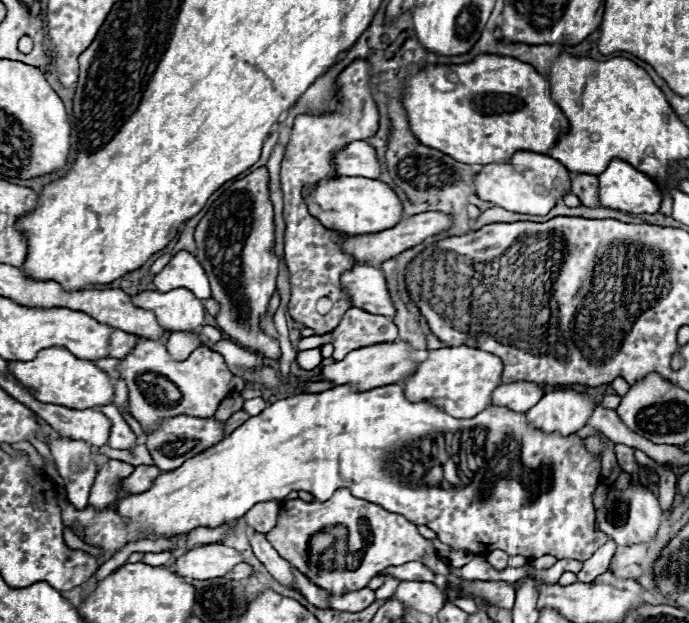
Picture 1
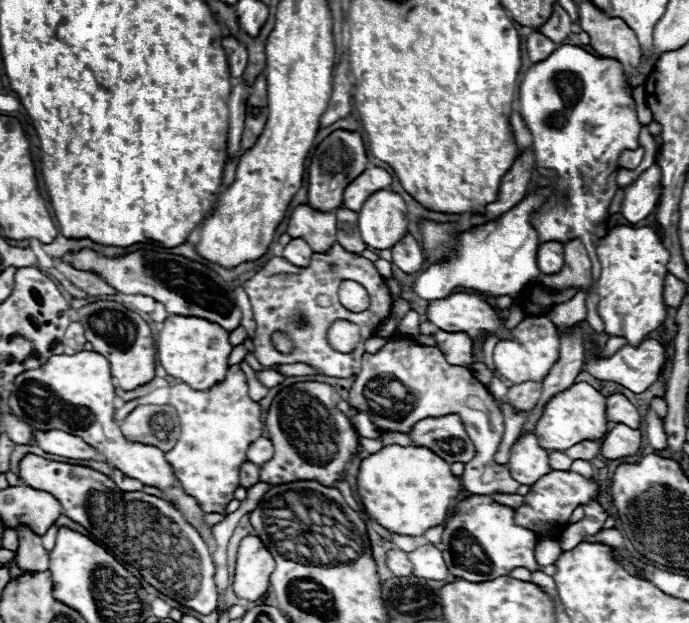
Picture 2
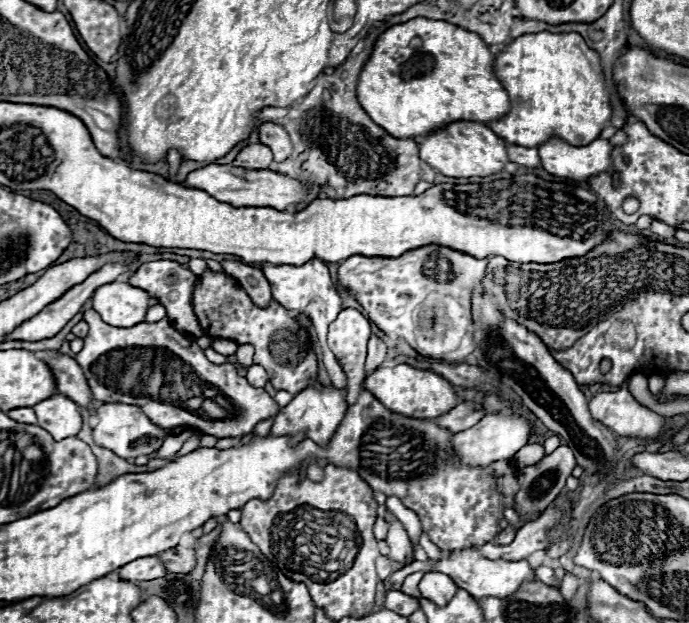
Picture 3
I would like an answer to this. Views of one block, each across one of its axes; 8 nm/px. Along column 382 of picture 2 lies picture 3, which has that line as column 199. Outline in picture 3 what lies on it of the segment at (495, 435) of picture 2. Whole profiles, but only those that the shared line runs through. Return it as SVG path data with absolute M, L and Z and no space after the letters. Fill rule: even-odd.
M86 310L84 320L90 324L90 332L84 338L84 348L76 354L76 362L82 366L86 374L94 400L136 404L144 410L144 414L154 424L158 424L164 430L184 426L184 428L194 428L202 434L216 436L216 438L240 438L244 434L250 434L258 422L278 414L280 406L274 402L274 398L270 398L264 390L250 386L248 380L240 376L236 364L232 362L212 364L204 356L204 350L196 344L196 340L190 336L186 338L182 332L172 328L168 318L158 322L140 322L130 328L114 328L102 322L98 312ZM206 400L212 400L222 408L222 418L210 418L204 412L202 406Z

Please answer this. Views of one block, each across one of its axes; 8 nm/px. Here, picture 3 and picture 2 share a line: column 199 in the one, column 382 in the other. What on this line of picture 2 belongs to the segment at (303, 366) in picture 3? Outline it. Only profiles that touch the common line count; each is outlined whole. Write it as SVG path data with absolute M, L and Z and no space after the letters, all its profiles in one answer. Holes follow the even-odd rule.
M332 244L332 248L326 254L314 252L308 268L292 266L288 260L274 256L266 262L266 266L262 270L258 270L242 286L250 298L252 314L254 314L254 322L256 322L254 354L256 354L258 362L266 368L276 366L276 364L302 362L302 364L316 368L324 376L332 376L332 378L348 378L348 376L356 376L360 372L360 358L364 354L364 342L376 332L378 324L390 314L390 302L392 302L390 292L384 284L384 278L378 274L374 264L362 256L356 256L348 250L344 250L340 244ZM332 262L336 264L334 268L330 268ZM342 280L354 280L368 290L370 306L364 312L354 314L340 304L338 288L340 288ZM334 320L348 320L348 322L354 322L360 326L360 344L348 356L340 356L326 342L328 326ZM276 330L288 334L294 340L296 350L294 350L292 358L280 356L280 352L276 352L272 348L270 336Z

